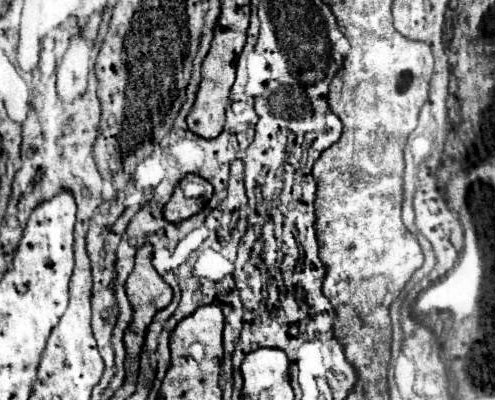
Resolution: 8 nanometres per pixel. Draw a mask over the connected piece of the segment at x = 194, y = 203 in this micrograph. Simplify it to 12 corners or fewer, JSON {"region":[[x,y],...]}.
{"region":[[182,184],[174,188],[162,216],[180,222],[208,202],[212,192],[206,184],[204,196],[186,198]]}

